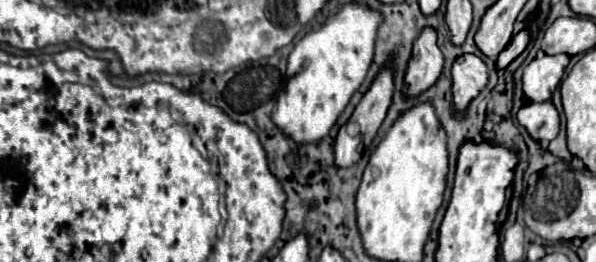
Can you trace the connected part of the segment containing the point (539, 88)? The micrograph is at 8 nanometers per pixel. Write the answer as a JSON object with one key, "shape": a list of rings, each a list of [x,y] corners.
{"shape":[[[540,55],[524,69],[524,95],[530,101],[548,101],[562,81],[568,67],[568,55]]]}

